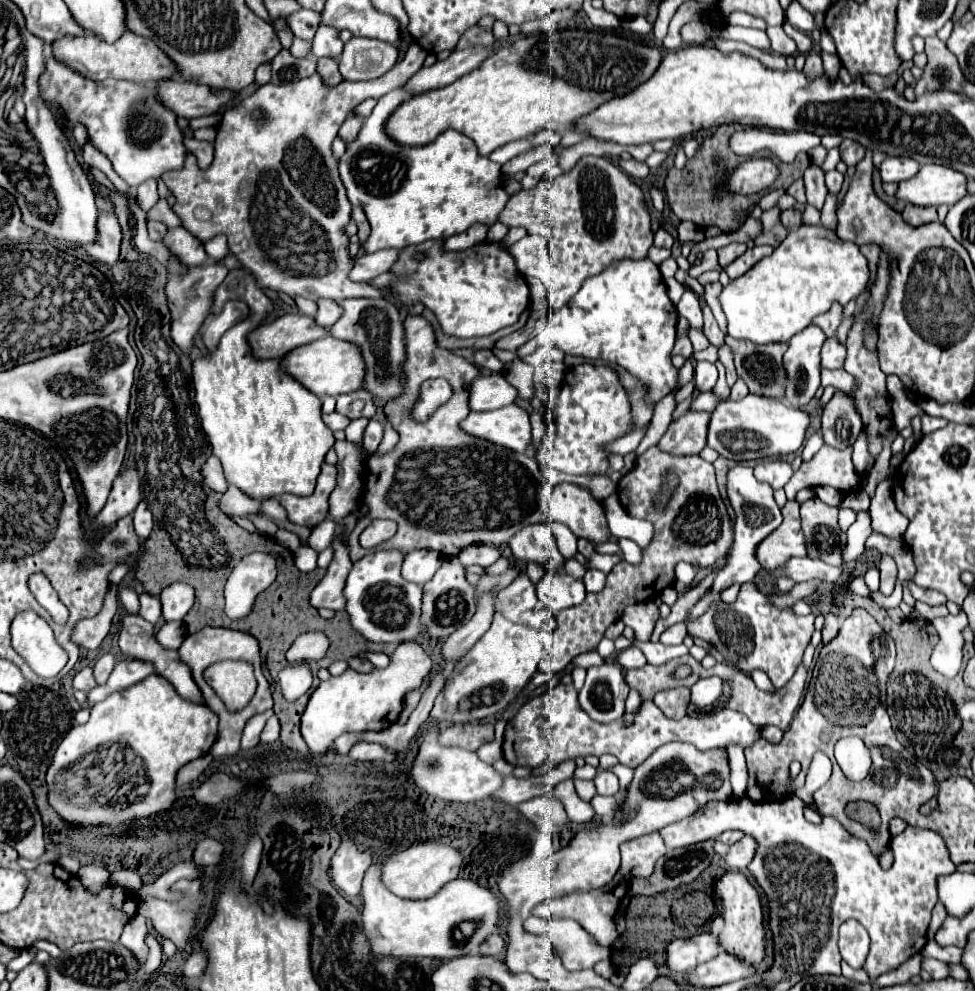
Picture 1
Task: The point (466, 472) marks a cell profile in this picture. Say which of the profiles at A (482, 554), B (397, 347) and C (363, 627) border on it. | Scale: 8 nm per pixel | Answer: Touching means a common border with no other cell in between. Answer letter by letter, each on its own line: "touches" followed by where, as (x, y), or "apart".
A: touches (480, 543)
B: touches (401, 364)
C: touches (380, 549)

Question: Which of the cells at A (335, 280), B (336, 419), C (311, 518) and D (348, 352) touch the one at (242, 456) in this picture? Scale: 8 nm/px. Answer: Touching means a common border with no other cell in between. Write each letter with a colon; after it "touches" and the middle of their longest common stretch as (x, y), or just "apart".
A: touches (254, 276)
B: touches (326, 423)
C: touches (304, 495)
D: touches (299, 380)

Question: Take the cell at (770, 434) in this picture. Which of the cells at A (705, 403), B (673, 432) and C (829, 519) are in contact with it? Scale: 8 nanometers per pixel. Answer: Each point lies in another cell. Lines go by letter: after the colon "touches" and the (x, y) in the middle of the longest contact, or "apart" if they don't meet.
A: touches (717, 406)
B: touches (706, 429)
C: apart

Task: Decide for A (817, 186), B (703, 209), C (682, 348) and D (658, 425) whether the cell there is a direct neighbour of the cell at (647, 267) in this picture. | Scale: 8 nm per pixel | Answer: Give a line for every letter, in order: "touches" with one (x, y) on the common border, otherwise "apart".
A: apart
B: apart
C: touches (674, 344)
D: touches (663, 398)

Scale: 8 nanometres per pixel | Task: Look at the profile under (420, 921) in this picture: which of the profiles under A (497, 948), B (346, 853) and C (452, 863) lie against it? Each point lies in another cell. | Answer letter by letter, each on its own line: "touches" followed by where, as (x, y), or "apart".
A: touches (485, 940)
B: touches (363, 878)
C: touches (408, 898)

